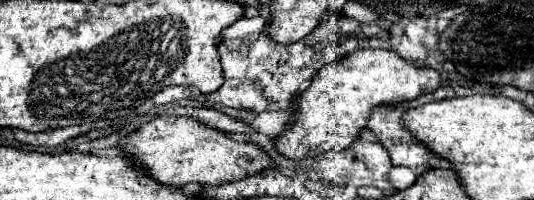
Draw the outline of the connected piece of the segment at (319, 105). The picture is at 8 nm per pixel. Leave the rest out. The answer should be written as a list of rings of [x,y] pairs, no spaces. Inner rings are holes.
[[[355,50],[343,60],[325,66],[317,72],[311,86],[295,100],[299,110],[297,120],[289,132],[277,138],[277,148],[287,158],[303,160],[329,150],[345,150],[359,140],[361,130],[367,128],[369,114],[381,104],[397,104],[415,100],[425,92],[441,86],[441,74],[433,68],[419,68],[417,64],[401,58],[393,50]],[[325,100],[329,100],[325,108]]]

